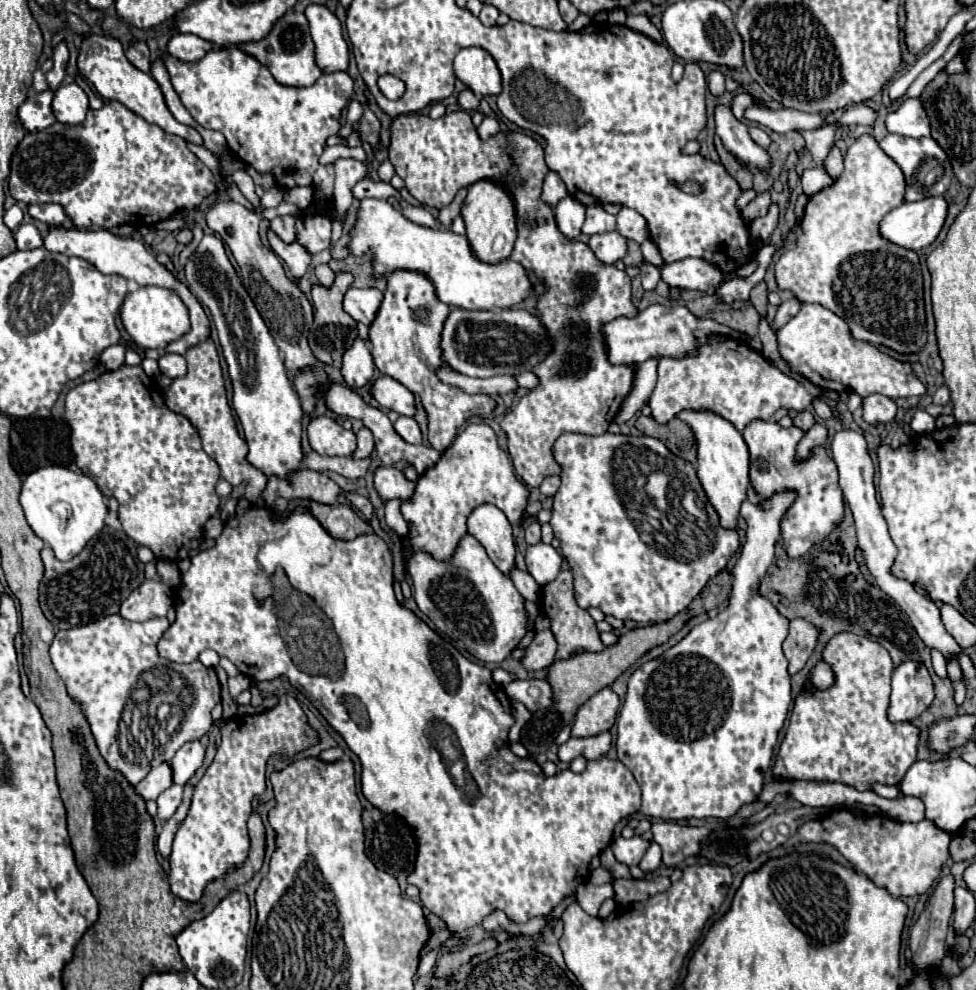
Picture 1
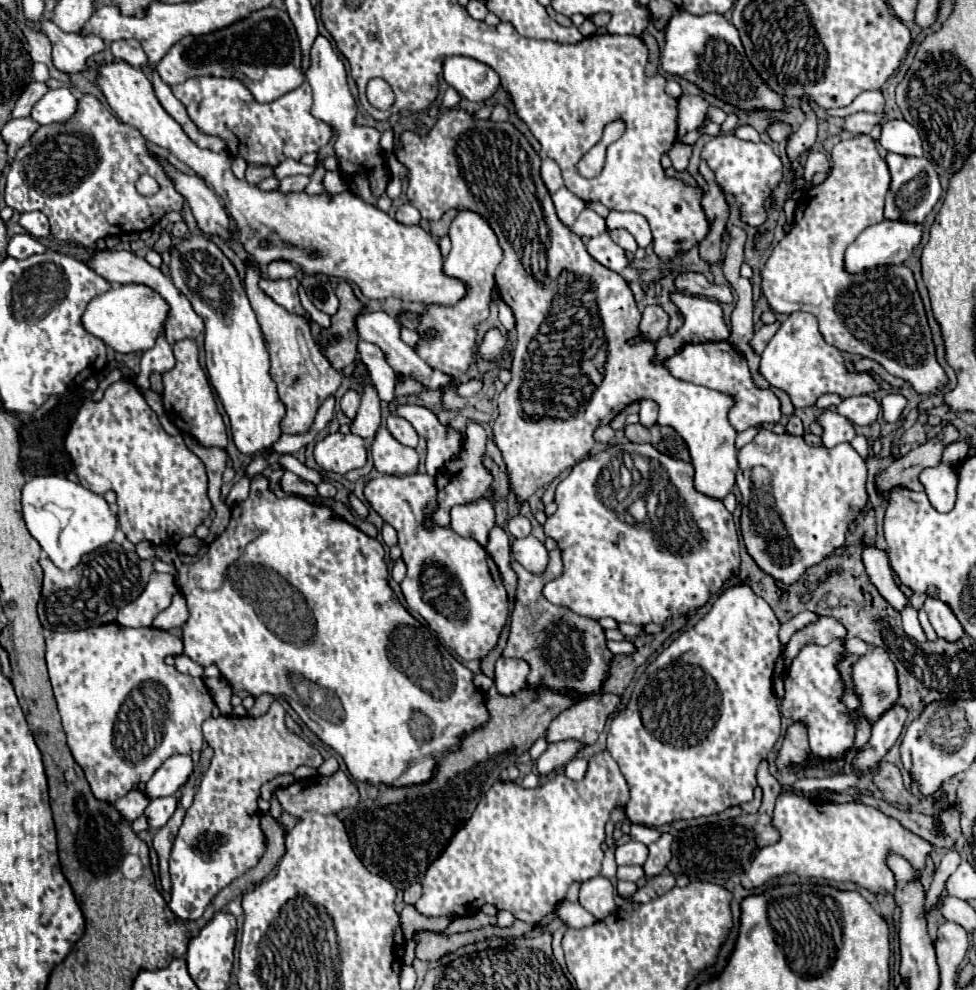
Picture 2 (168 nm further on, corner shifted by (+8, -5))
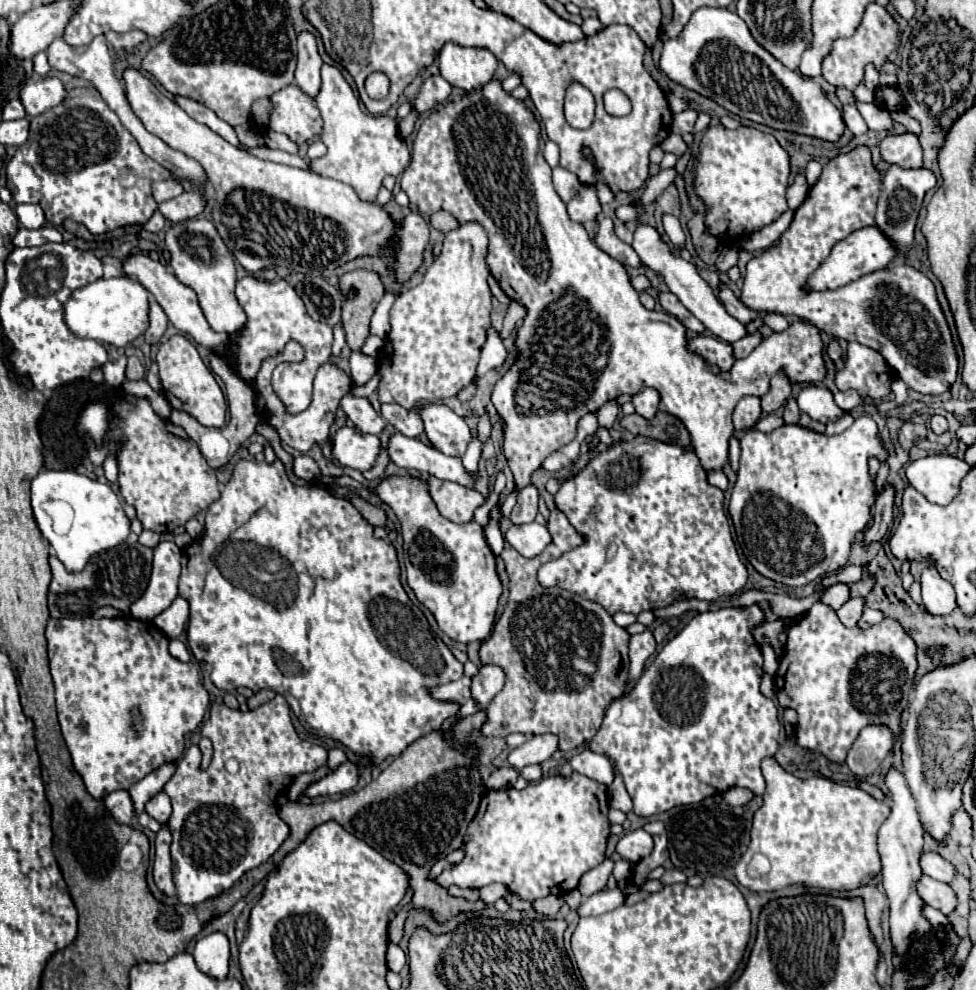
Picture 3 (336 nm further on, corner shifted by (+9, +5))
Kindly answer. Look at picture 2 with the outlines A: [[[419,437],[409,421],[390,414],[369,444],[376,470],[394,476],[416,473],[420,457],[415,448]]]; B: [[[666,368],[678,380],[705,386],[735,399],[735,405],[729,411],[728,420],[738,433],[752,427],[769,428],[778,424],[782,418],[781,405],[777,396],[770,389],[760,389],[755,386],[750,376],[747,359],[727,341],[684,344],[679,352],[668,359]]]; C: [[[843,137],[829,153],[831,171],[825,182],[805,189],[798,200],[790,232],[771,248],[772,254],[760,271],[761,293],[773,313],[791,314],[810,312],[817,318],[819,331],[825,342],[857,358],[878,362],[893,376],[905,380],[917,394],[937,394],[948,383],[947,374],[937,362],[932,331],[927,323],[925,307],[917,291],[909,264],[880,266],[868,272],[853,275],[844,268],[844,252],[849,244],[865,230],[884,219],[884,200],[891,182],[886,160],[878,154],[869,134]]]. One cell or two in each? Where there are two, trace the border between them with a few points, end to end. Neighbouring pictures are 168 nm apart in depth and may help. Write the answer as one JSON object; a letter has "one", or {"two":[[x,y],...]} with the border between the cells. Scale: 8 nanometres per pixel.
{"A":{"two":[[384,424],[400,443],[414,449]]},"B":"one","C":"one"}

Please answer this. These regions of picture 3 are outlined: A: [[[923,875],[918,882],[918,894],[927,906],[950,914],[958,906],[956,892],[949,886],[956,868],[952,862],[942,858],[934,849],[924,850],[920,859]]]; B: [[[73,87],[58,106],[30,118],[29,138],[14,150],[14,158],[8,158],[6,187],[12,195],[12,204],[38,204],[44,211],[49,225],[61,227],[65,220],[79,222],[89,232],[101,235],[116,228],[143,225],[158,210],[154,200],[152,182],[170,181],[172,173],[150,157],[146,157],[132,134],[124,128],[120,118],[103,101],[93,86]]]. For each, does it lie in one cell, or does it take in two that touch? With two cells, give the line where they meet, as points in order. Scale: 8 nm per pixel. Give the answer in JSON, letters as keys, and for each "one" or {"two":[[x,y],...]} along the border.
{"A":{"two":[[923,875],[929,875],[933,879],[944,881],[948,884]]},"B":"one"}

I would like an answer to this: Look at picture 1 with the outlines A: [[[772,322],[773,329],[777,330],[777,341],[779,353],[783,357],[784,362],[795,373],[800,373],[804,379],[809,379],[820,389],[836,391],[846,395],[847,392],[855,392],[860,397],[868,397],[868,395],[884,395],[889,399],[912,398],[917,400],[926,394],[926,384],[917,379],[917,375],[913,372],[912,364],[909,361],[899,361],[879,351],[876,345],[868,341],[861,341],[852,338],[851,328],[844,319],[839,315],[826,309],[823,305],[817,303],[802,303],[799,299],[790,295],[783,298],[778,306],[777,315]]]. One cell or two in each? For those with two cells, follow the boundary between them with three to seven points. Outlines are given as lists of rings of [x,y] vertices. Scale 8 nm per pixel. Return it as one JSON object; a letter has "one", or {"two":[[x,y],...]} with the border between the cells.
{"A":{"two":[[802,303],[796,313],[777,330]]}}

